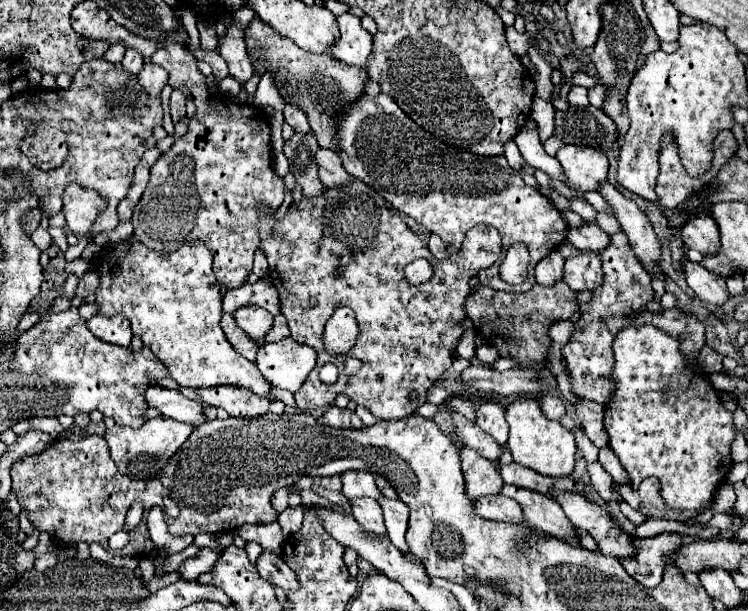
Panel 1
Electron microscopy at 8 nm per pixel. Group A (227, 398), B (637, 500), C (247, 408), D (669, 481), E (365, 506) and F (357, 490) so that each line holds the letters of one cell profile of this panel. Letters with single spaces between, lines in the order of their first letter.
A C
B
D
E
F

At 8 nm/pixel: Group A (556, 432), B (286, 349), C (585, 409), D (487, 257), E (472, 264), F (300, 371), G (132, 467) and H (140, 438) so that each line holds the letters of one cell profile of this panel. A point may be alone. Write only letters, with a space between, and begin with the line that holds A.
A
B F
C
D E
G H

